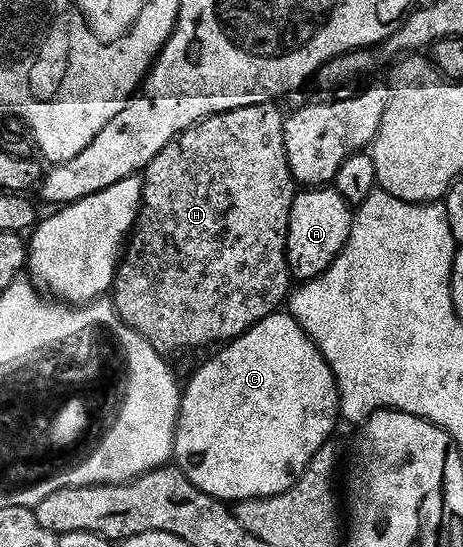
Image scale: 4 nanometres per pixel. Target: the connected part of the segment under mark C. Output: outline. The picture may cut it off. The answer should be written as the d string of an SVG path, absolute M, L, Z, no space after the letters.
M278 312L267 316L259 324L251 327L248 332L242 334L240 338L234 338L232 342L224 348L218 349L217 352L218 354L210 362L203 363L194 372L193 379L189 383L184 383L181 395L181 411L177 417L177 435L173 445L175 465L187 476L187 480L191 480L191 484L195 484L195 488L199 488L205 494L210 494L212 498L218 498L219 501L226 504L246 502L252 498L274 498L280 494L285 494L300 480L303 472L307 472L315 452L319 452L319 448L326 446L332 439L329 437L332 436L337 422L339 423L341 397L335 376L331 372L327 360L319 352L317 345L309 339L305 329L288 312Z

